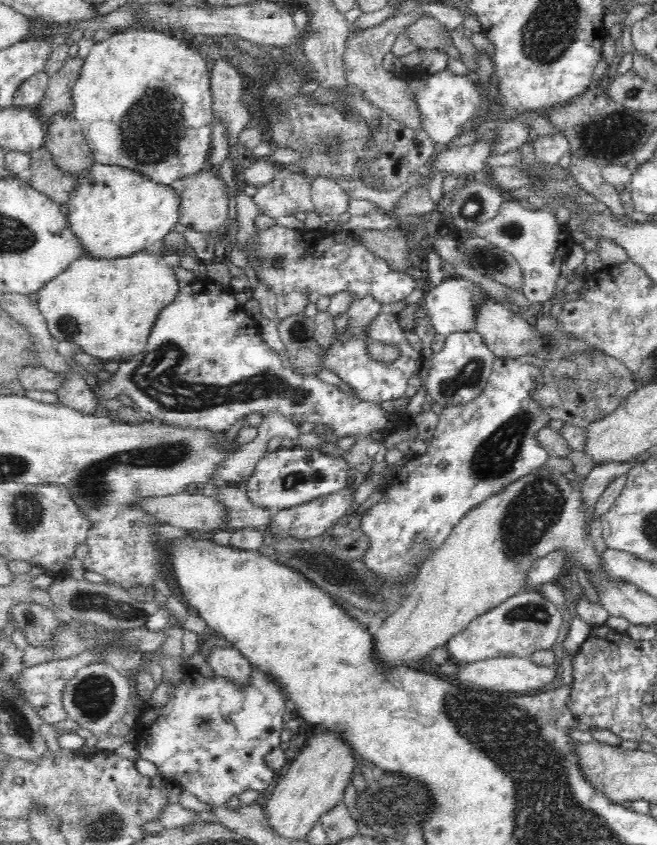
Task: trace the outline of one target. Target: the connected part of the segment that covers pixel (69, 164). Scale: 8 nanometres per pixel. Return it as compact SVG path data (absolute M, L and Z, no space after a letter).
M59 112L53 114L46 123L45 146L52 153L56 165L64 171L80 174L85 168L95 163L94 153L91 147L85 142L85 136L79 122L72 113Z

